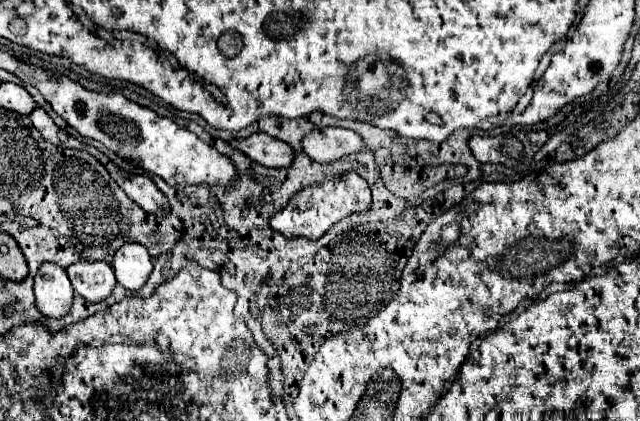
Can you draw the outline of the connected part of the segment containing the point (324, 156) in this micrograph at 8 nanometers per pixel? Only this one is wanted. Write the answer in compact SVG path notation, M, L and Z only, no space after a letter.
M345 128L313 130L309 136L303 138L305 154L321 164L329 164L349 154L361 152L363 146L363 138L357 132Z

